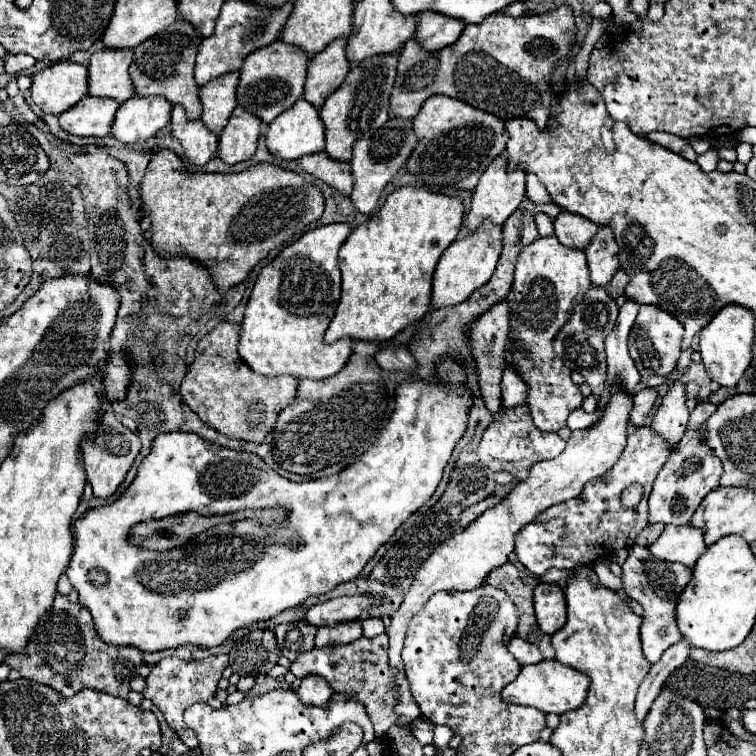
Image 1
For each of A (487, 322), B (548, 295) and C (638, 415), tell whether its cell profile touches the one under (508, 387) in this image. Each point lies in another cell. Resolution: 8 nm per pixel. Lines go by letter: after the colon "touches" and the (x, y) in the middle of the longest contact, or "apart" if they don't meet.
A: touches (501, 388)
B: touches (520, 378)
C: apart

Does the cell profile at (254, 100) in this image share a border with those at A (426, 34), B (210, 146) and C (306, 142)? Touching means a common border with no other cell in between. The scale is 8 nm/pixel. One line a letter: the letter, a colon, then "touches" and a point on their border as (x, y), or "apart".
A: apart
B: apart
C: touches (282, 111)

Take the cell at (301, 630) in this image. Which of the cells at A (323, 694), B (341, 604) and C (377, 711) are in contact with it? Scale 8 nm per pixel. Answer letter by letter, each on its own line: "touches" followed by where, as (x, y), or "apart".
A: apart
B: touches (310, 623)
C: touches (303, 652)

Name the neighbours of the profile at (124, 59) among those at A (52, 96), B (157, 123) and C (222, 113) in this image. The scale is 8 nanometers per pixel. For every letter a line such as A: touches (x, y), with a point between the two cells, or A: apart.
A: touches (87, 80)
B: touches (127, 98)
C: apart

